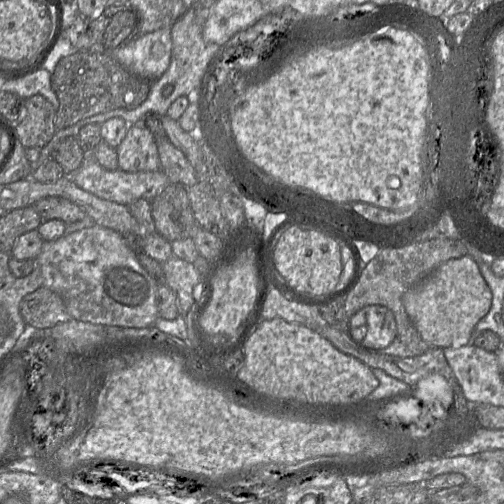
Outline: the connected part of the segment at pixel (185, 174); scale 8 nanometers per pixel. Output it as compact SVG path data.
M167 136L156 140L161 170L167 175L169 182L181 183L186 188L195 185L198 182L196 171L184 153Z

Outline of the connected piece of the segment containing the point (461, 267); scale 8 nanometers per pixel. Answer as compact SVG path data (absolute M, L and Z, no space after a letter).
M465 255L446 261L426 278L409 288L402 297L402 303L412 324L429 347L459 348L470 342L476 324L489 312L492 292L477 263L471 256Z

